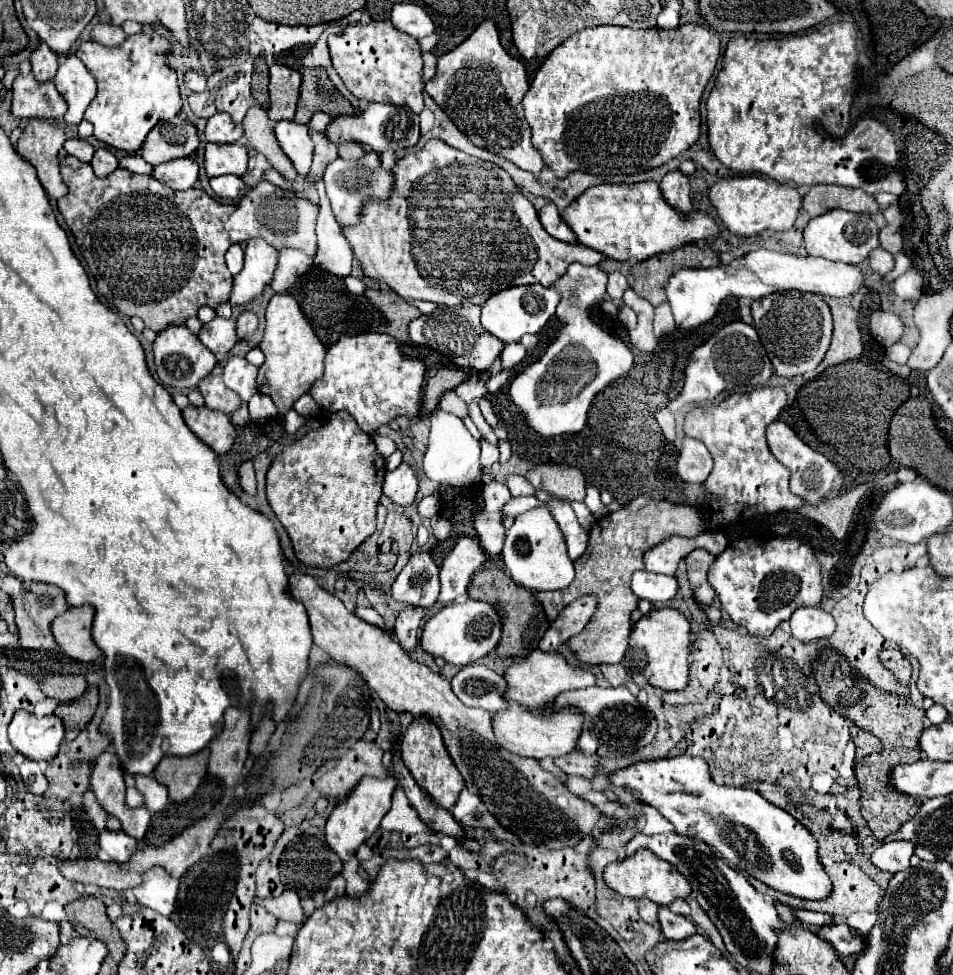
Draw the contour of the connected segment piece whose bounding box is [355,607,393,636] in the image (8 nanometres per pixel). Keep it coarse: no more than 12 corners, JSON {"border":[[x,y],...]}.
{"border":[[356,607],[355,614],[377,625],[389,635],[393,632],[373,608]]}

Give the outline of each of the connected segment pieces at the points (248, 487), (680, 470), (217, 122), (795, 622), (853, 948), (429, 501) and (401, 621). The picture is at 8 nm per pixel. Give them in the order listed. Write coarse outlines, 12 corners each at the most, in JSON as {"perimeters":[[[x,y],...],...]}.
{"perimeters":[[[250,461],[242,463],[238,471],[240,487],[256,497],[256,485],[252,485],[254,467]],[[684,437],[676,465],[686,483],[704,483],[712,457],[704,443]],[[228,113],[208,119],[206,139],[212,143],[236,143],[242,129]],[[800,607],[790,617],[792,635],[812,641],[834,633],[820,607]],[[848,925],[822,927],[818,935],[840,957],[858,957],[864,935]],[[428,495],[418,503],[418,515],[432,519],[438,515],[440,499]],[[408,607],[394,637],[406,653],[418,649],[418,627],[430,609]]]}

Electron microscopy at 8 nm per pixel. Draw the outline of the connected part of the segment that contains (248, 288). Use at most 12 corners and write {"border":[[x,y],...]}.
{"border":[[250,239],[233,277],[232,305],[246,305],[272,281],[278,251]]}

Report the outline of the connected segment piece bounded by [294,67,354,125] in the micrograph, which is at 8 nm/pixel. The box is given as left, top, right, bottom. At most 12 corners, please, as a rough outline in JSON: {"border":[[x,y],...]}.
{"border":[[304,67],[296,123],[316,111],[336,119],[354,107],[324,69]]}

